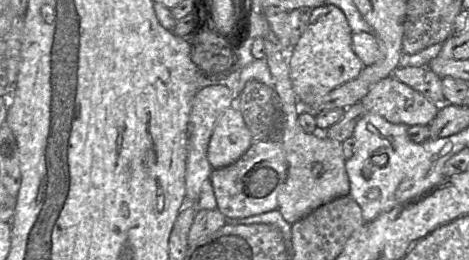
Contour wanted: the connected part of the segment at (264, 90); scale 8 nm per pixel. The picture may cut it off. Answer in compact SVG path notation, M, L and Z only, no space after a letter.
M250 80L245 84L241 94L233 99L231 107L241 112L253 142L280 141L280 99L274 88L257 80Z

